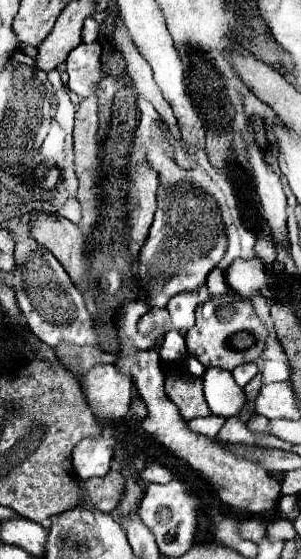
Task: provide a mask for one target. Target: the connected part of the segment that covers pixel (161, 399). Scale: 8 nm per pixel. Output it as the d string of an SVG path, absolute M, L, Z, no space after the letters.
M119 337L119 355L121 359L117 361L117 367L123 373L129 373L133 377L133 383L147 403L149 415L143 419L143 429L151 433L161 445L165 445L169 451L173 451L177 457L185 459L195 471L199 471L209 483L213 483L215 491L219 493L221 501L243 511L251 511L257 515L263 515L275 507L275 501L281 493L281 485L277 481L269 481L267 471L253 459L247 459L245 455L233 453L229 443L219 441L217 437L205 437L201 433L195 433L189 429L187 421L179 415L179 409L171 399L165 395L165 373L161 369L159 347L154 347L146 351L135 351L131 349L129 341Z

